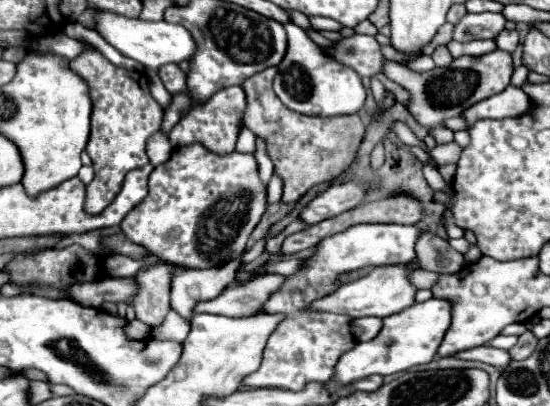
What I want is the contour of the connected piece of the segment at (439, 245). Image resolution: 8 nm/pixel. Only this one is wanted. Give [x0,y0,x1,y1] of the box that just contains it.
[415,231,465,273]

